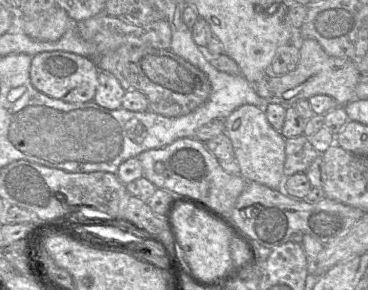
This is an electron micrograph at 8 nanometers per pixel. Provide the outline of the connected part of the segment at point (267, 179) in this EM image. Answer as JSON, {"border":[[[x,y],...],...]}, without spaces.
{"border":[[[244,104],[235,109],[225,118],[225,134],[232,143],[240,175],[246,182],[257,182],[284,191],[285,138],[271,126],[263,108]]]}

